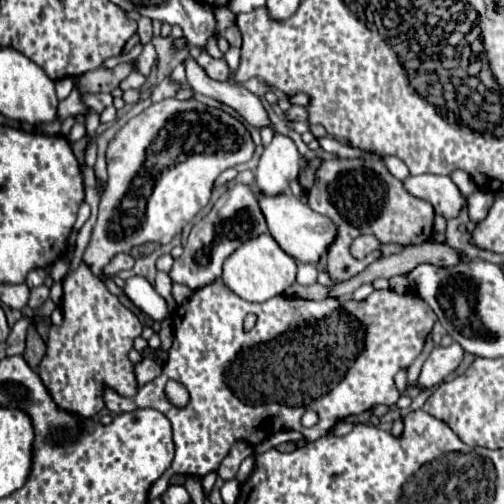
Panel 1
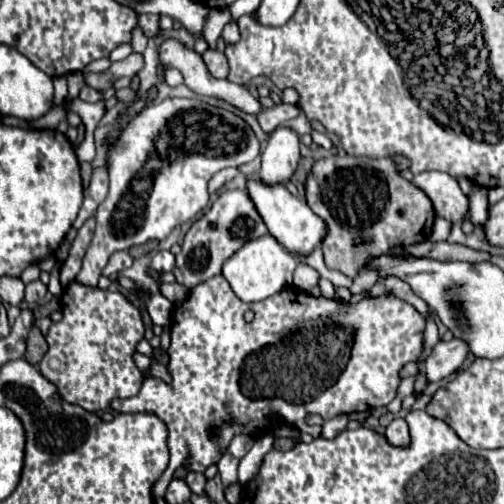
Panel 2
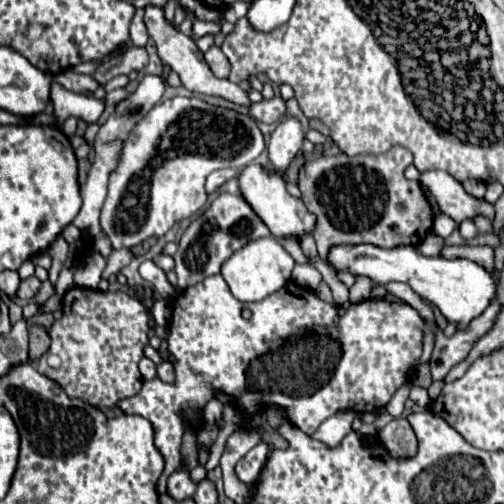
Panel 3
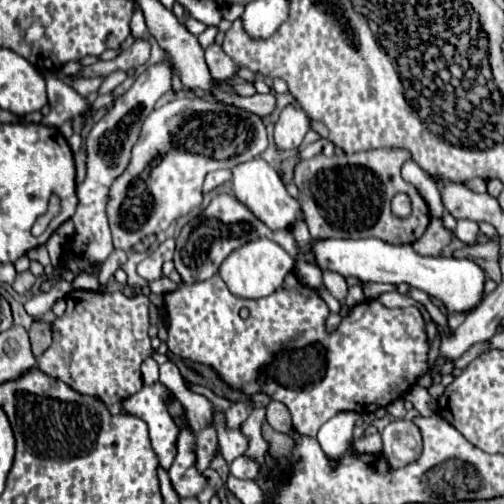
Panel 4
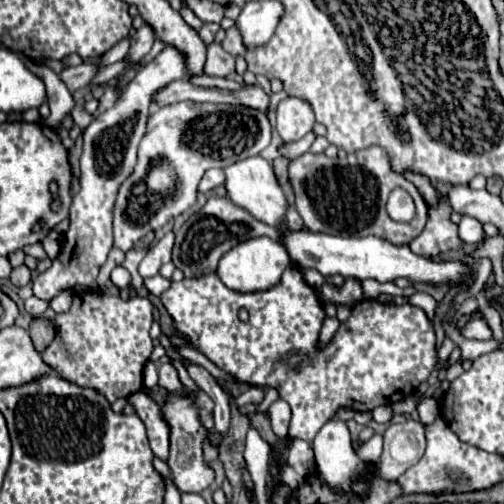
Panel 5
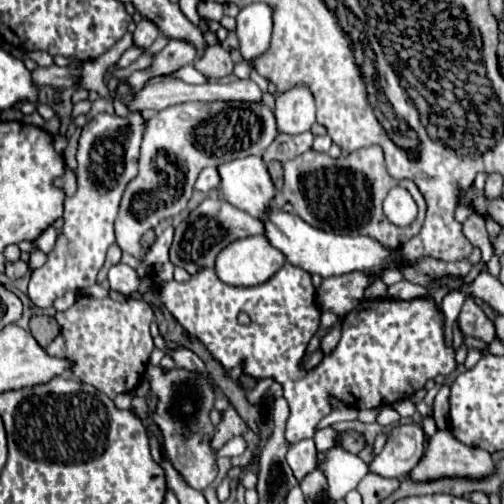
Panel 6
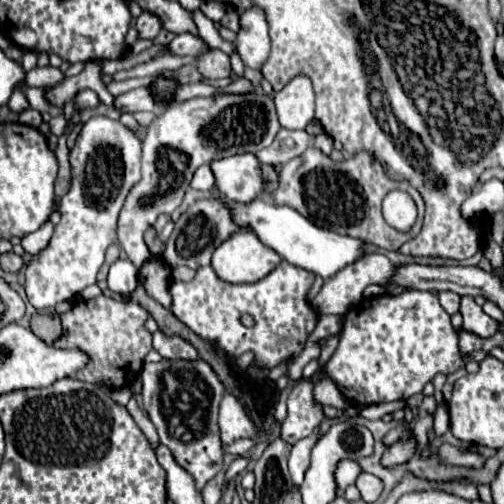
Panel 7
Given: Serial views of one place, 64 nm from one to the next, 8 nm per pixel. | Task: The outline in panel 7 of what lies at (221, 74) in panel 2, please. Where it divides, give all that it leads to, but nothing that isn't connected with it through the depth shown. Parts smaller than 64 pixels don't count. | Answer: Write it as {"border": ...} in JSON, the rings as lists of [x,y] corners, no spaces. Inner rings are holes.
{"border":[[[208,50],[206,54],[202,54],[200,60],[196,62],[196,68],[208,80],[228,78],[230,72],[232,72],[230,70],[230,58],[228,58],[228,54],[220,52],[220,50]]]}

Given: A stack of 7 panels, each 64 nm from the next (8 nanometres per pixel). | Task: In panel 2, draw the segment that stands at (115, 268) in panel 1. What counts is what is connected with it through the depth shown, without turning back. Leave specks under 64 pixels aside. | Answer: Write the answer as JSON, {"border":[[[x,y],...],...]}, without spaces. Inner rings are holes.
{"border":[[[122,250],[122,252],[114,252],[104,268],[104,276],[110,276],[110,274],[118,274],[122,272],[124,268],[130,268],[132,266],[132,256],[128,250]]]}

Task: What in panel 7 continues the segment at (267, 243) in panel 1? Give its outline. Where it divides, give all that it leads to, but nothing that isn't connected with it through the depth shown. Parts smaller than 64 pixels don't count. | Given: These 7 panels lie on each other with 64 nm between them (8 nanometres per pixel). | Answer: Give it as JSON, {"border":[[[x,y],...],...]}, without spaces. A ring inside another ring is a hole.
{"border":[[[234,232],[212,254],[212,268],[232,284],[248,284],[264,278],[280,264],[280,256],[272,248],[264,248],[252,232]]]}

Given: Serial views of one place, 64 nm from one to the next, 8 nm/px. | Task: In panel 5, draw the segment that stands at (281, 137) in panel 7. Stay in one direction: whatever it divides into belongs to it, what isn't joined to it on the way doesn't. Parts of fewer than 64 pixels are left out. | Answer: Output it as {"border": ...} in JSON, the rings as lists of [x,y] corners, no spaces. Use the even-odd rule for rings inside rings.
{"border":[[[308,132],[304,138],[300,138],[300,140],[296,140],[296,142],[282,142],[280,148],[278,148],[278,152],[280,152],[284,158],[292,160],[292,158],[308,152],[308,148],[310,148],[312,142],[314,142],[314,132]]]}

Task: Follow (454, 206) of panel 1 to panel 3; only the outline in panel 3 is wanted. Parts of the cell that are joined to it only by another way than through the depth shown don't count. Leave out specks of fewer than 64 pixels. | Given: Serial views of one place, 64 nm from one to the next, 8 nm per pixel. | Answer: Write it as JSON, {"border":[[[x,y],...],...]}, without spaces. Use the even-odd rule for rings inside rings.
{"border":[[[422,172],[420,182],[434,194],[440,210],[456,222],[462,222],[466,218],[474,220],[476,216],[494,220],[494,204],[468,194],[458,180],[448,176],[448,172]]]}

